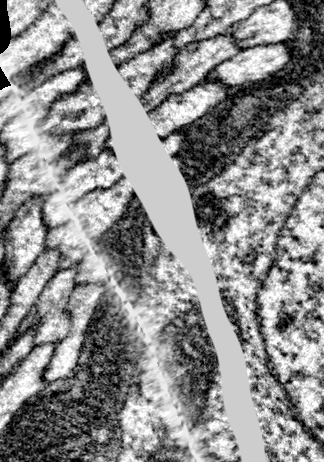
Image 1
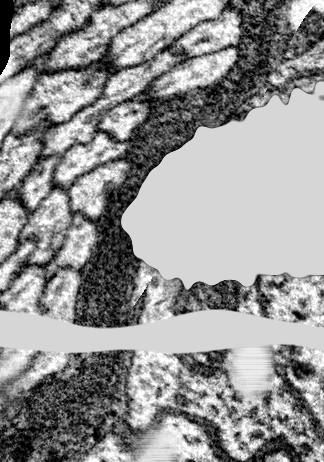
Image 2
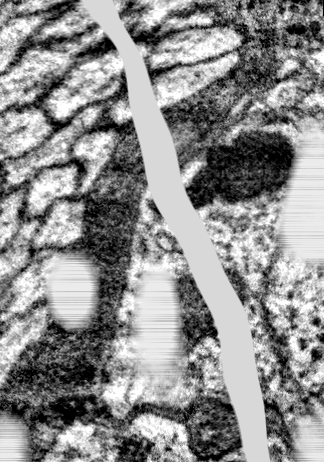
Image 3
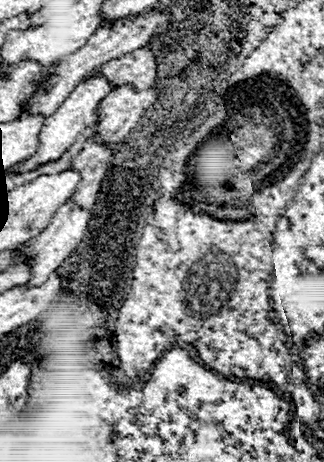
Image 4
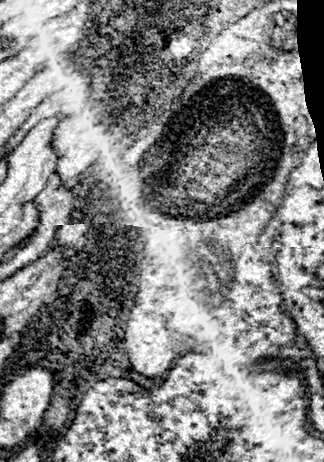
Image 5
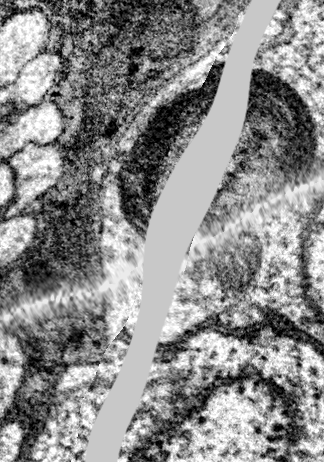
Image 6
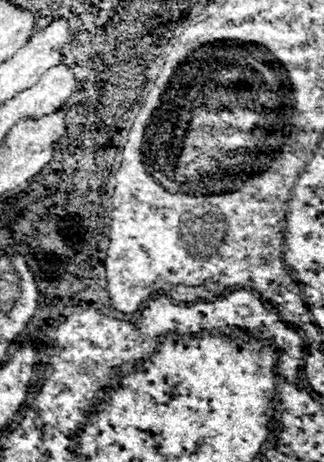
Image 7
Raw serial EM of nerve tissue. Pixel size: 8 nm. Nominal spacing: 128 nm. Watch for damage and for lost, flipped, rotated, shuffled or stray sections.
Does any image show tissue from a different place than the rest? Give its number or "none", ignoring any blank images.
none

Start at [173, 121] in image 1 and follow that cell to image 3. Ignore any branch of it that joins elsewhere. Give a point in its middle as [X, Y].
[95, 150]

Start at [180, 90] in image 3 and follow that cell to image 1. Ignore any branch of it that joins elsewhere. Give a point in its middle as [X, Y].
[254, 65]

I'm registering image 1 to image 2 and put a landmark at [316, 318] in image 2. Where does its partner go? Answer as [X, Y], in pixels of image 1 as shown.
[317, 350]

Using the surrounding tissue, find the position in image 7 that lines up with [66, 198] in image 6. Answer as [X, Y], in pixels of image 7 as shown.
[91, 151]

